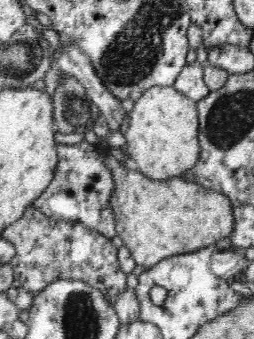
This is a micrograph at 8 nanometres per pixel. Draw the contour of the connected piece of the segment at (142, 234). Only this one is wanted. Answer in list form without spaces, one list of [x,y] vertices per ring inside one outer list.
[[[109,153],[104,158],[104,162],[115,180],[115,189],[111,194],[110,204],[111,211],[115,215],[117,235],[131,252],[136,264],[142,266],[144,270],[151,268],[164,258],[203,250],[203,248],[217,244],[218,241],[231,236],[234,219],[231,202],[227,196],[182,178],[156,182],[151,178],[146,178],[132,165],[124,166],[121,161]]]

